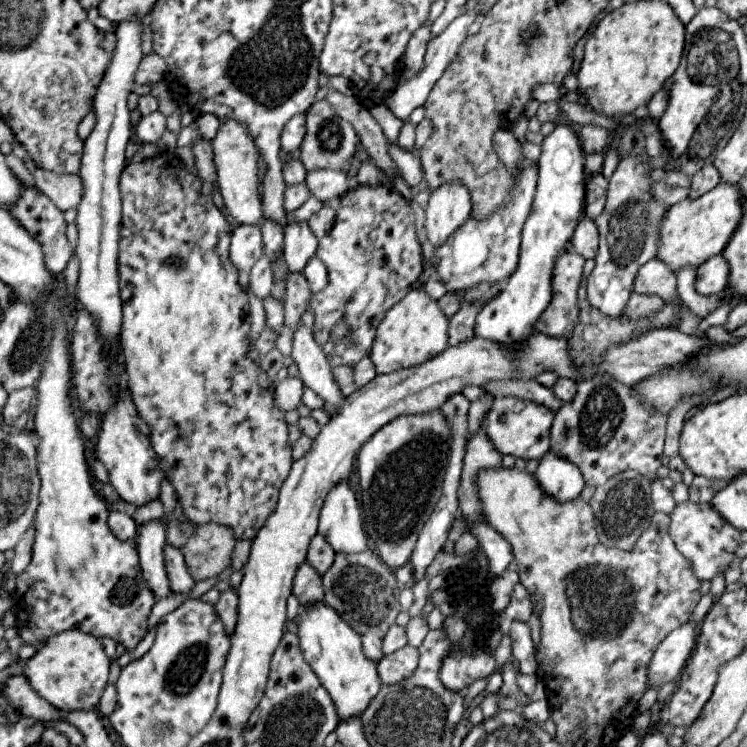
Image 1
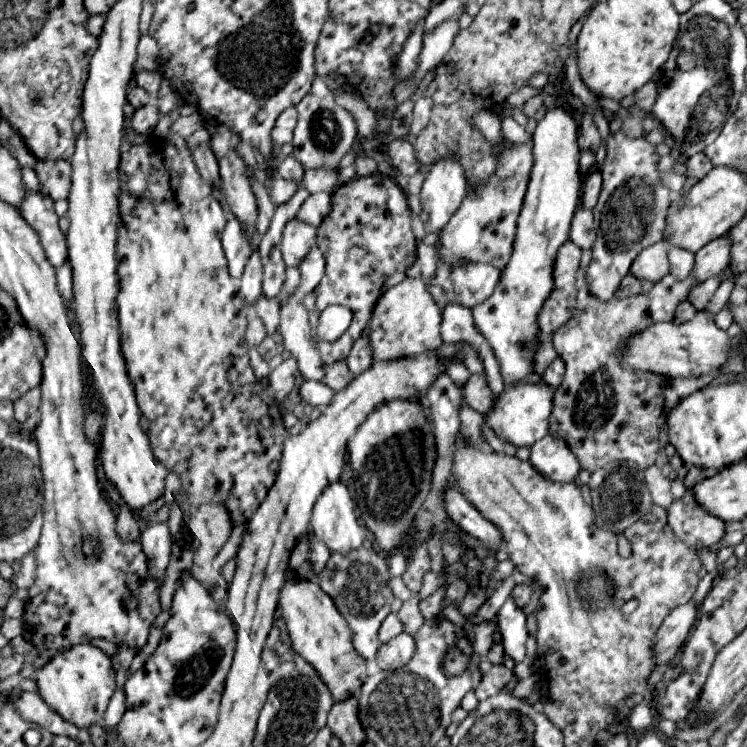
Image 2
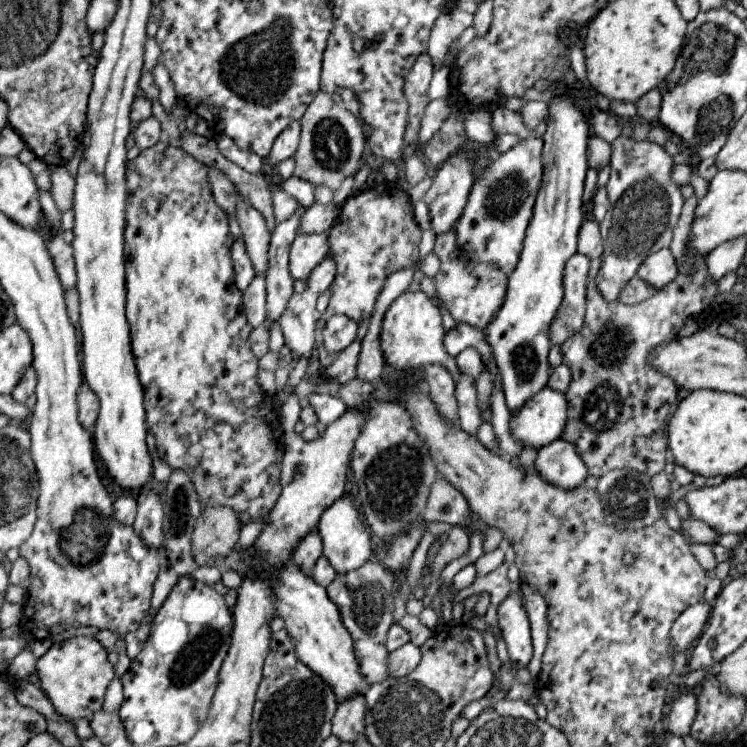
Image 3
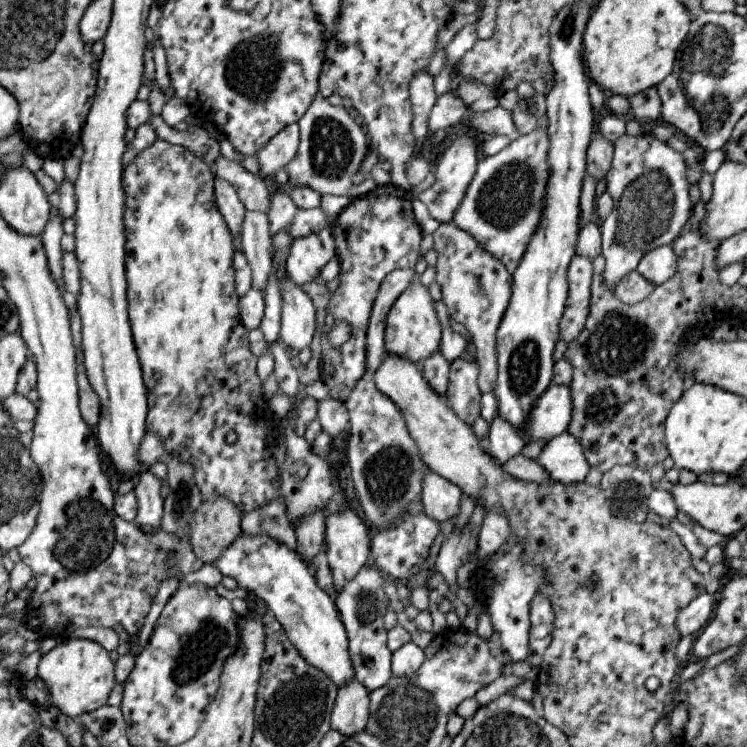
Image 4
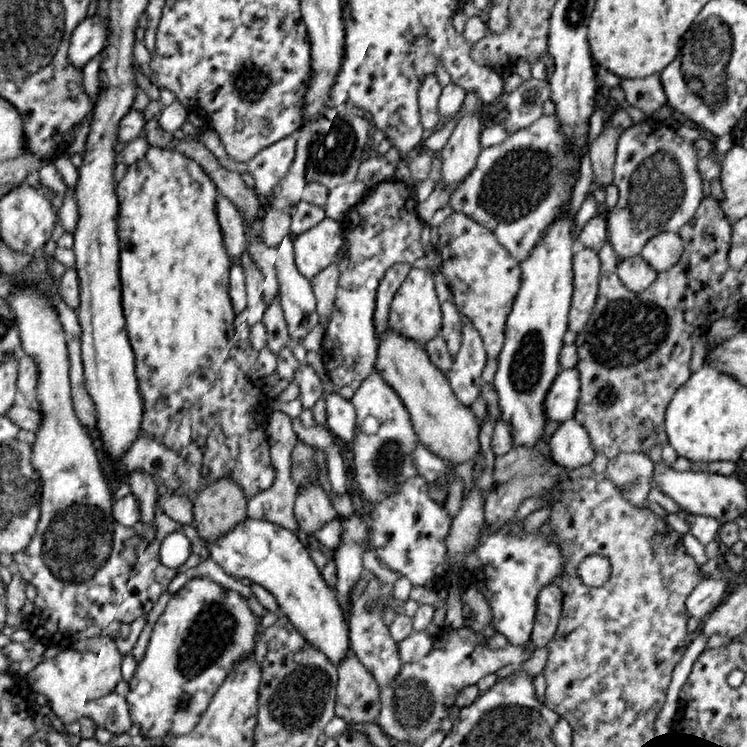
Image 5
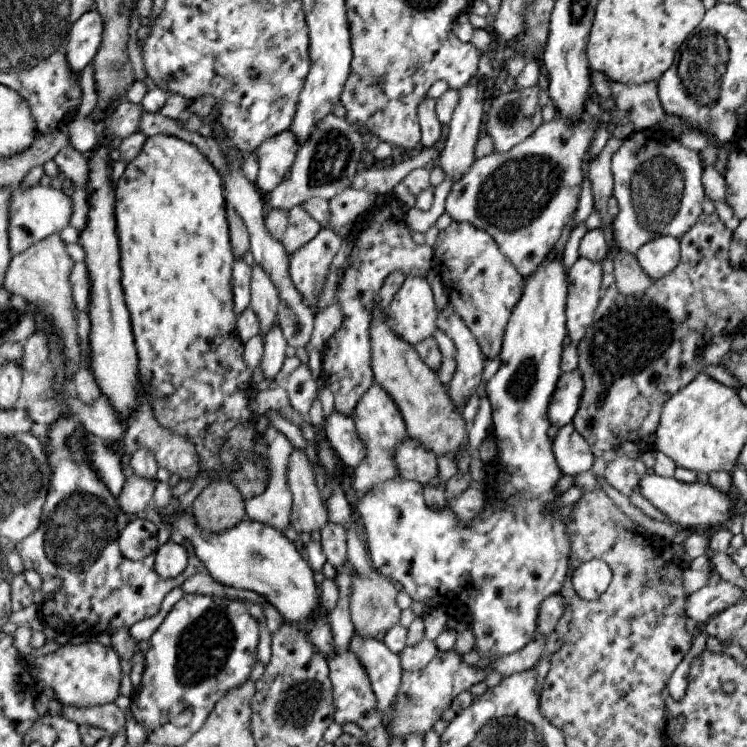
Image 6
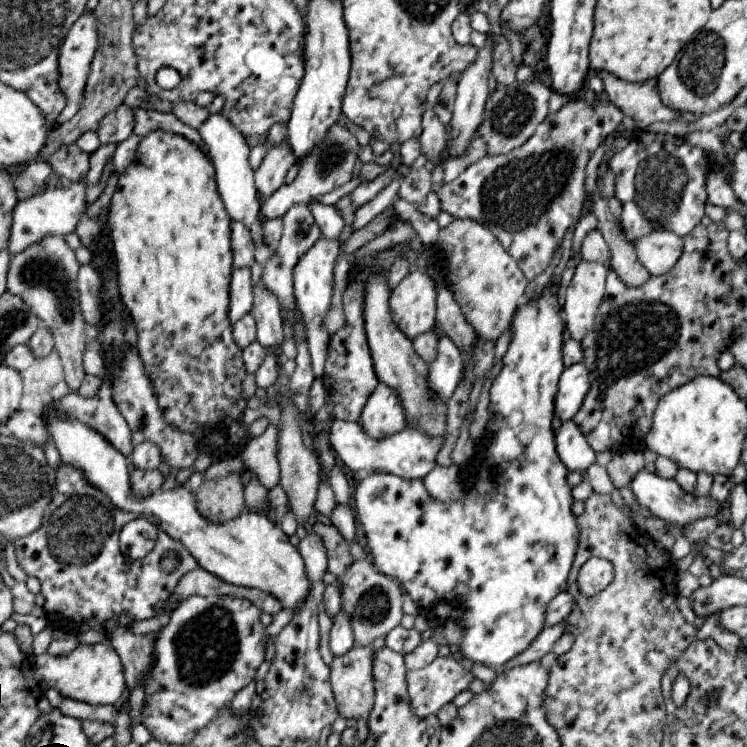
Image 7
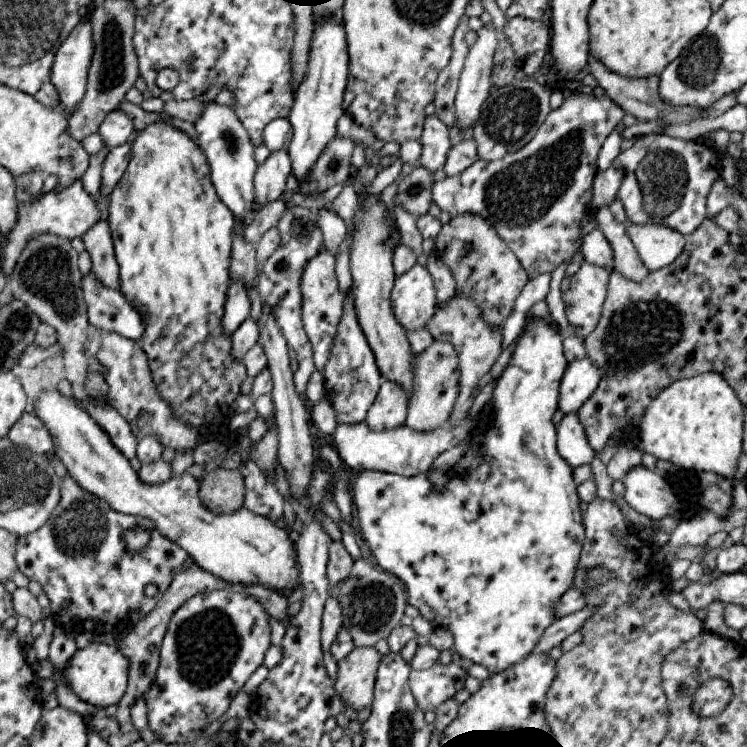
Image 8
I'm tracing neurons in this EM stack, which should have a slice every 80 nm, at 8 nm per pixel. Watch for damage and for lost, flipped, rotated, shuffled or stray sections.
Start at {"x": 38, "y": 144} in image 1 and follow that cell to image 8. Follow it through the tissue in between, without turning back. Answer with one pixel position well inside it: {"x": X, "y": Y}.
{"x": 17, "y": 6}

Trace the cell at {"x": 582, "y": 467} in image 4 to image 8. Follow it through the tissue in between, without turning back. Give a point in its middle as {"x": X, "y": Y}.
{"x": 572, "y": 446}

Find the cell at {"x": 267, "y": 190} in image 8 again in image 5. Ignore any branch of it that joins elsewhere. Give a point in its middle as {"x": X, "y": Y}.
{"x": 273, "y": 163}

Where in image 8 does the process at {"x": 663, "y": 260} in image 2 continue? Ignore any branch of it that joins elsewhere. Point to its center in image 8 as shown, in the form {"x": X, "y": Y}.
{"x": 658, "y": 245}

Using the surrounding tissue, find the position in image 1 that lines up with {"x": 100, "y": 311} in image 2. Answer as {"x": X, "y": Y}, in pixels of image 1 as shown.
{"x": 106, "y": 321}

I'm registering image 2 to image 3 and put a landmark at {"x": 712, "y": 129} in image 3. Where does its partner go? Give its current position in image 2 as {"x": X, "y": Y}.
{"x": 706, "y": 119}

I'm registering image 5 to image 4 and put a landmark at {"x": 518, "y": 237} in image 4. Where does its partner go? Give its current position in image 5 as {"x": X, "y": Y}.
{"x": 522, "y": 227}

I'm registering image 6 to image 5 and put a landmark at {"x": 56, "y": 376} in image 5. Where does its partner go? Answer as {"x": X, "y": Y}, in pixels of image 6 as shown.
{"x": 60, "y": 366}

